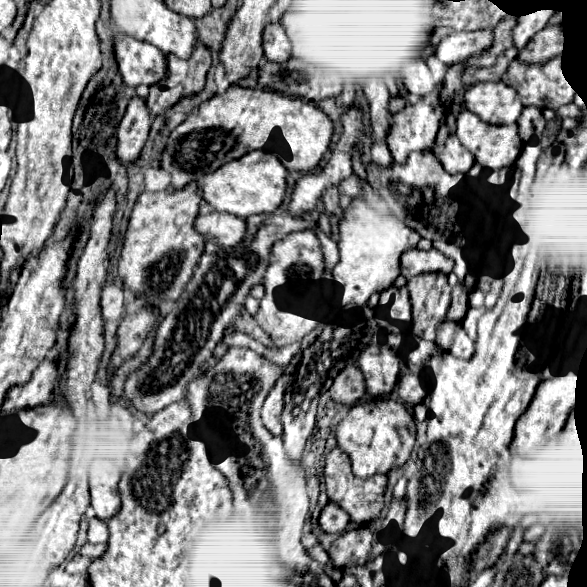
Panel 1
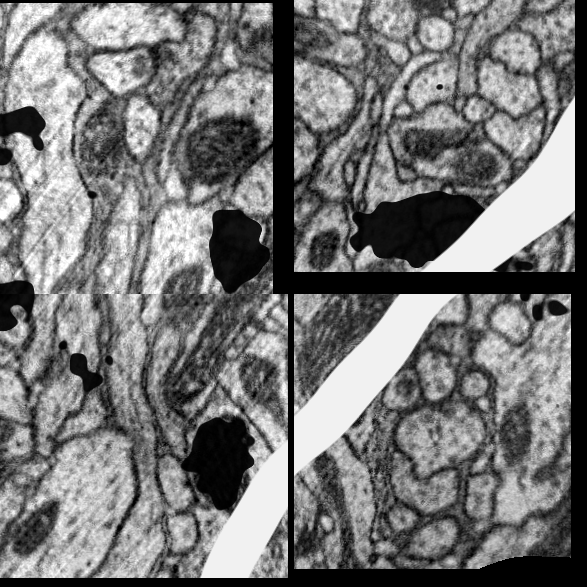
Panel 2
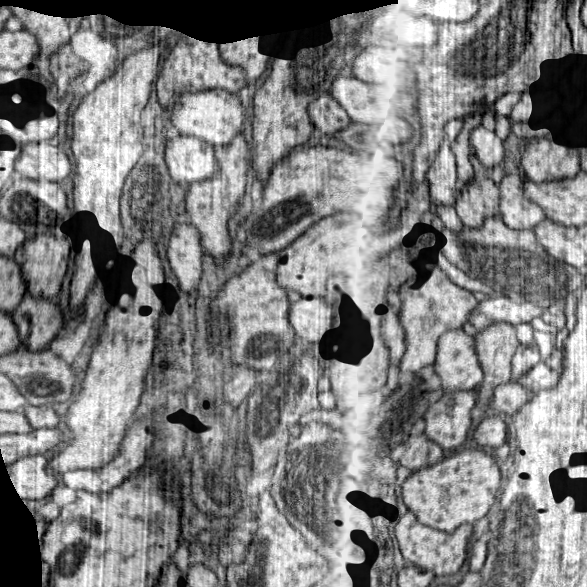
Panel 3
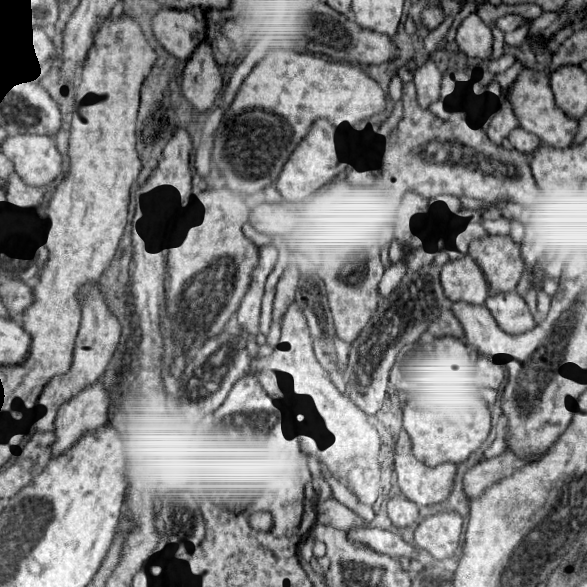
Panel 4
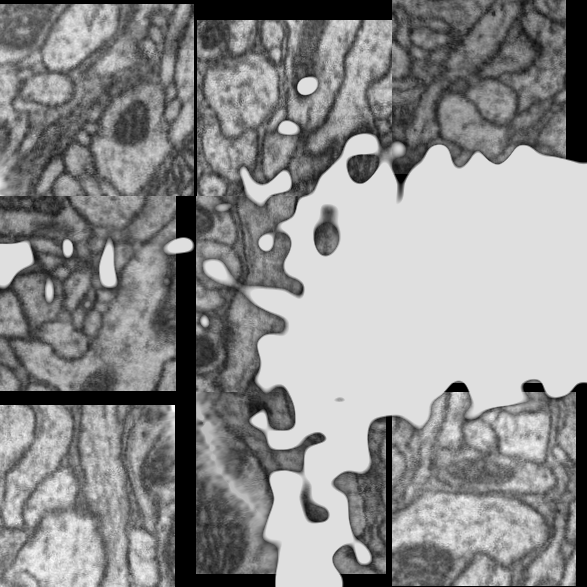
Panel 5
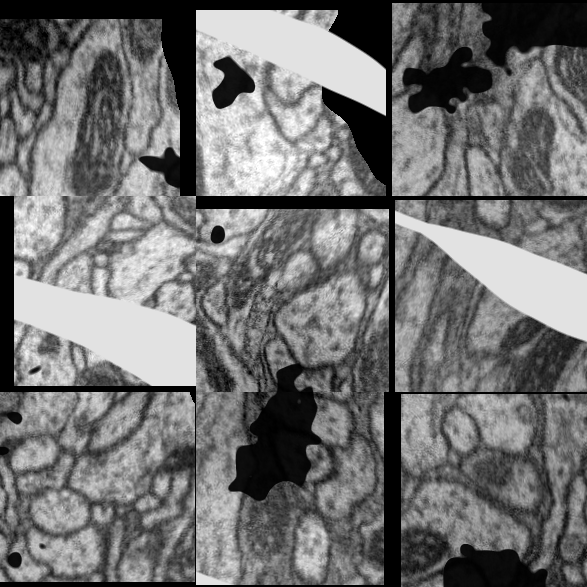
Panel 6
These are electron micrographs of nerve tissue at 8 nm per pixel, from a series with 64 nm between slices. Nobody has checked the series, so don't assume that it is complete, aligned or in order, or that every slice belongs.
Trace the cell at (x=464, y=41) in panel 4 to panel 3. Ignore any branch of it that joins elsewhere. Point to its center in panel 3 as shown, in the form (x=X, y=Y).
(x=488, y=147)

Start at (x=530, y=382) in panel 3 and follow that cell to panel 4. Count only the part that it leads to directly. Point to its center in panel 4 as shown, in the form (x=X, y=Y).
(x=510, y=310)

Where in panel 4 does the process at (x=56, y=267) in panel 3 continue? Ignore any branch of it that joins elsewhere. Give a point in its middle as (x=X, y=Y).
(x=37, y=162)

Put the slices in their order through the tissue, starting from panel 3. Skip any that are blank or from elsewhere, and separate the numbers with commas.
3, 6, 1, 2, 5, 4

